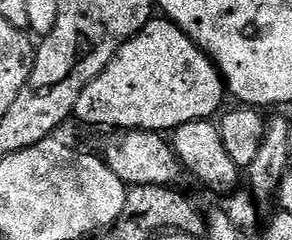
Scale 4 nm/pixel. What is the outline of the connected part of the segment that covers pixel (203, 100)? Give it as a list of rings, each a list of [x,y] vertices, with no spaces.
[[[154,17],[134,38],[126,41],[126,45],[118,49],[110,65],[106,65],[106,69],[102,69],[102,73],[98,73],[98,77],[94,77],[94,81],[90,81],[86,89],[82,89],[74,115],[77,120],[80,118],[92,127],[116,127],[112,129],[119,129],[121,132],[171,133],[195,119],[211,120],[212,114],[225,106],[224,99],[226,100],[224,77],[212,58],[201,51],[200,46],[171,19]]]

